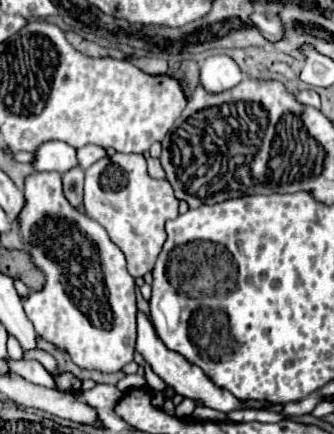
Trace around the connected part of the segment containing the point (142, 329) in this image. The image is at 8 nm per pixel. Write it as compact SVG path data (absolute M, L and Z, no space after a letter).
M137 312L137 352L145 358L145 362L151 366L151 370L167 384L171 386L177 394L185 396L185 398L191 398L195 402L201 402L209 408L215 408L215 410L221 410L221 412L231 412L231 410L247 410L247 408L253 408L253 410L271 410L271 412L281 412L283 410L283 404L279 402L253 402L253 400L239 400L235 398L229 390L221 390L219 386L215 386L211 382L211 378L207 378L207 374L199 368L199 366L193 366L191 362L187 362L181 354L169 350L155 334L155 328L151 324L151 320L147 318L145 312Z

